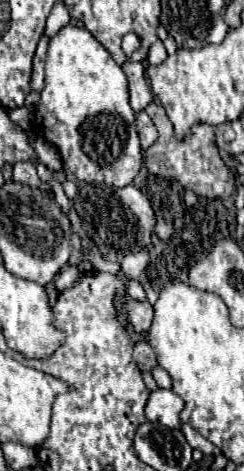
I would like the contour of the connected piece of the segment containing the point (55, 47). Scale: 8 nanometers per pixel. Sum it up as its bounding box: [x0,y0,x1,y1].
[35,24,143,188]

